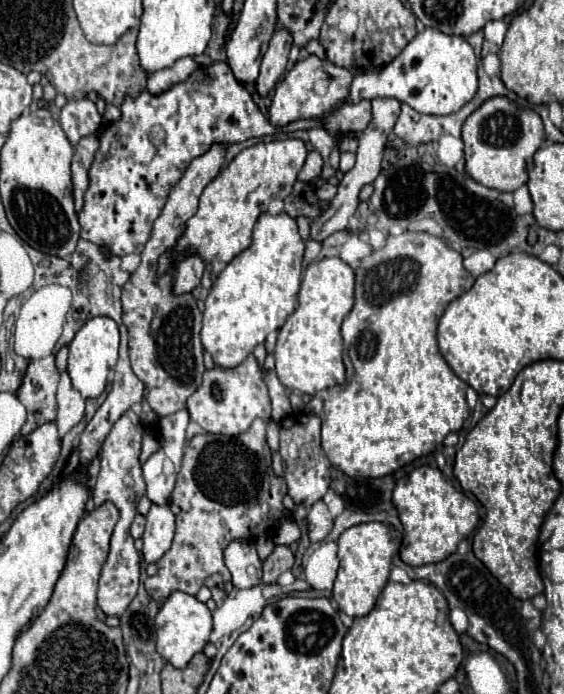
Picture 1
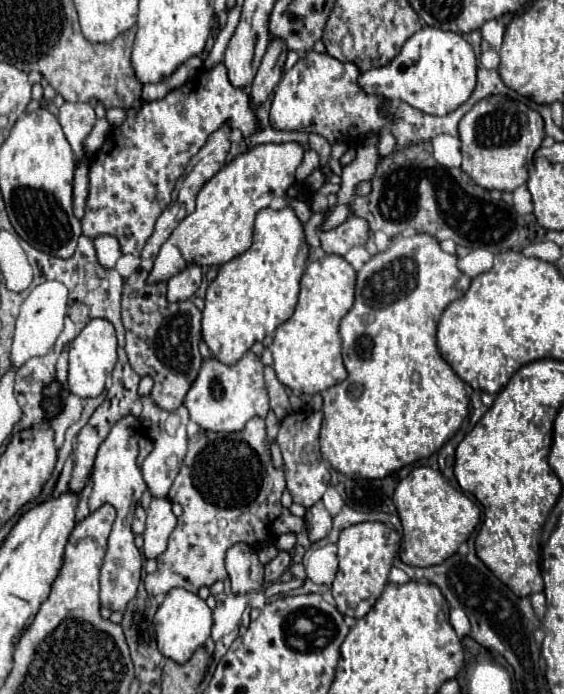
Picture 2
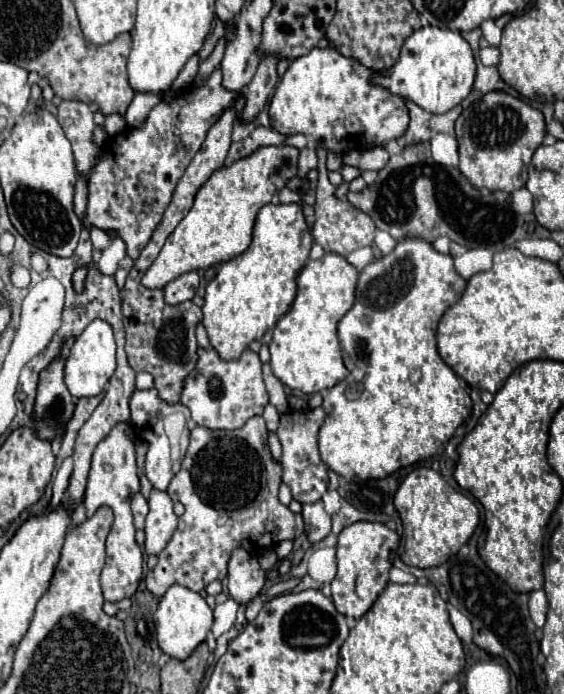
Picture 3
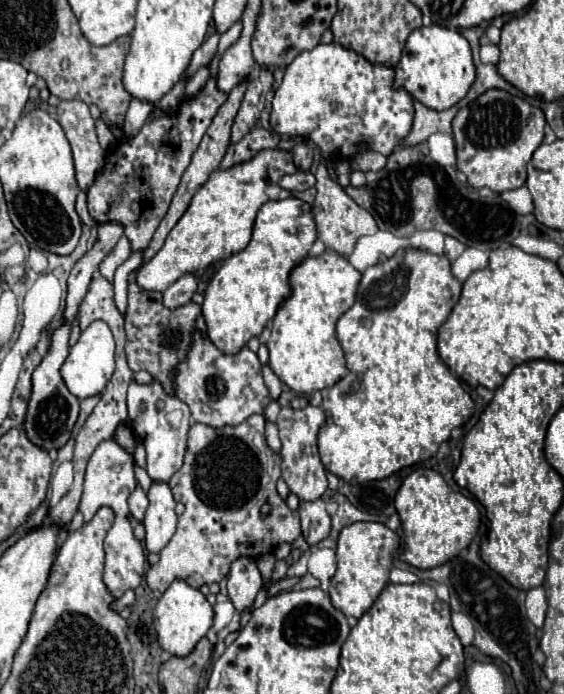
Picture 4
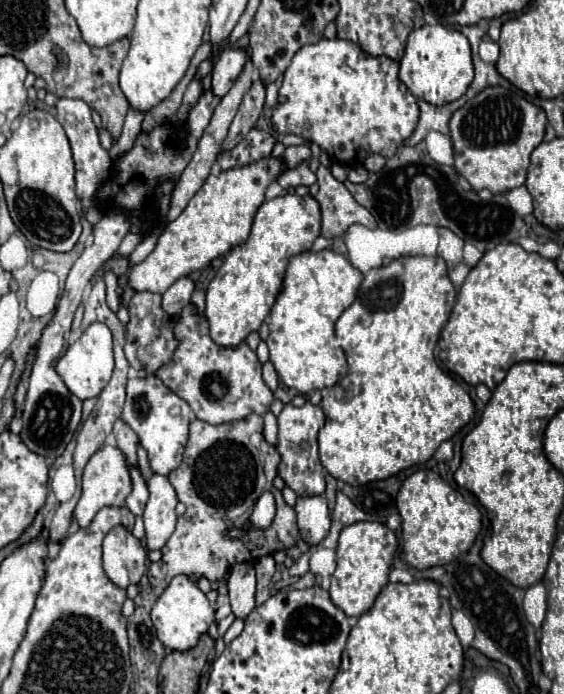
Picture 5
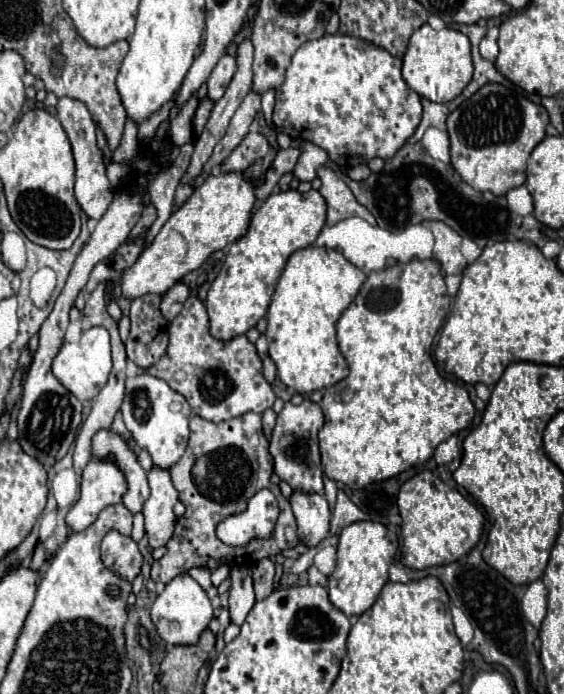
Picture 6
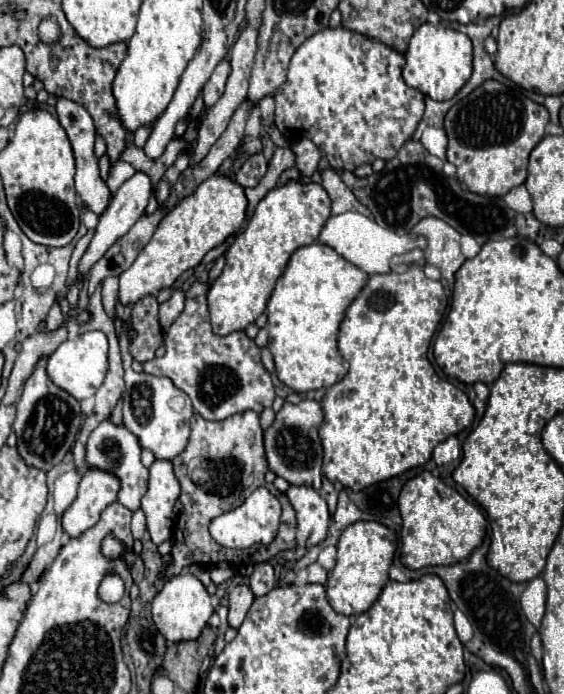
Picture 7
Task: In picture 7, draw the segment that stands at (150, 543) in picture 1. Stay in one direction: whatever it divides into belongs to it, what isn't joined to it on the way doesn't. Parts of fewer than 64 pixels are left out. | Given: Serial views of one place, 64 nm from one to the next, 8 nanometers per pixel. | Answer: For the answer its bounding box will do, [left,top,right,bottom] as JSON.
[142,460,180,546]

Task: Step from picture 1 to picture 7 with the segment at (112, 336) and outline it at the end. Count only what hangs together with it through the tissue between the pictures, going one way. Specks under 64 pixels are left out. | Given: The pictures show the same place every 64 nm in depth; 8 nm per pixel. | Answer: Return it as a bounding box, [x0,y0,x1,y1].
[48,332,108,400]

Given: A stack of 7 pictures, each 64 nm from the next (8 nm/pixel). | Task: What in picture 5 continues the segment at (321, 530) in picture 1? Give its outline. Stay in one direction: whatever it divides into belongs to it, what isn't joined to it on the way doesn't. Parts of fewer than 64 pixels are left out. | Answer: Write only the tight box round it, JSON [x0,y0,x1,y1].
[294,496,330,544]

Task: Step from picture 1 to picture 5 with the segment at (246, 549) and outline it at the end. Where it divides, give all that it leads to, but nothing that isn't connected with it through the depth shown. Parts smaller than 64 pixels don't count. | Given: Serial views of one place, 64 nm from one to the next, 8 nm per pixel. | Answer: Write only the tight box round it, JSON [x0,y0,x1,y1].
[228,562,256,618]

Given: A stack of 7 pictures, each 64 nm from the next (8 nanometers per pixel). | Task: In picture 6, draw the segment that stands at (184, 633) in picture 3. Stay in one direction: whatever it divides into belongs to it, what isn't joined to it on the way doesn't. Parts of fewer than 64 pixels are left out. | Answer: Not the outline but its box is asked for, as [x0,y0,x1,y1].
[150,574,214,646]

